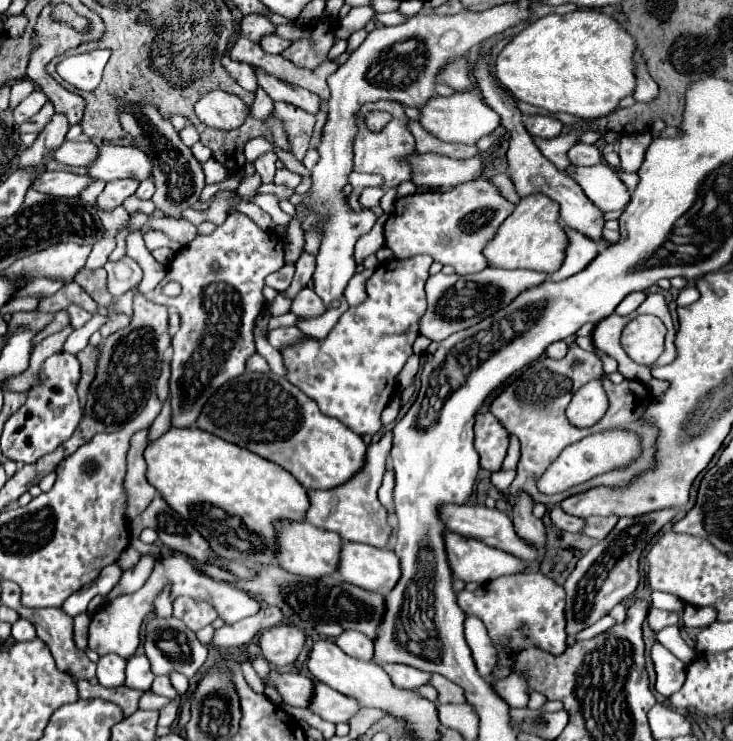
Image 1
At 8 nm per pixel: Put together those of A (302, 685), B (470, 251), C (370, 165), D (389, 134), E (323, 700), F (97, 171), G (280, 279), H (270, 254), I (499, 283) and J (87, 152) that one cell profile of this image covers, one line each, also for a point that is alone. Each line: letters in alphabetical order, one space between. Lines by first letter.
A
B
C D
E
F
G
H
I
J

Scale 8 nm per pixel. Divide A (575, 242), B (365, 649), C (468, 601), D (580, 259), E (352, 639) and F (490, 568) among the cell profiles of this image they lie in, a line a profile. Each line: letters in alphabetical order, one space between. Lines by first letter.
A D
B E
C
F

